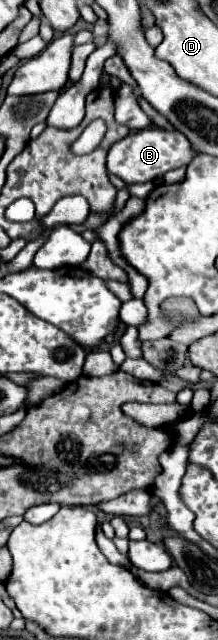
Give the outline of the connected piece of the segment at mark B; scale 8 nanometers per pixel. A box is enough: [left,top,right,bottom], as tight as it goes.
[107,128,199,184]

